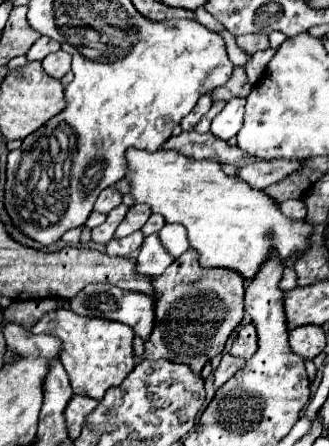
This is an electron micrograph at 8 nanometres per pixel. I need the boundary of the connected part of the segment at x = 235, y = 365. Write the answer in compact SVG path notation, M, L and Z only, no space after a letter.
M224 353L224 357L222 357L220 365L218 365L216 373L214 373L214 377L216 377L214 387L216 387L216 389L220 389L220 387L222 387L230 377L234 377L242 367L244 367L244 359L234 357L234 355L230 355L230 353Z

